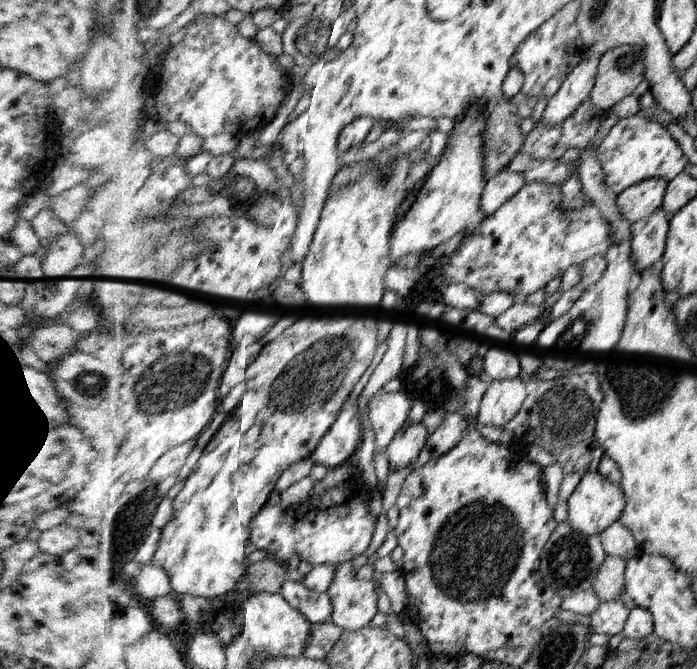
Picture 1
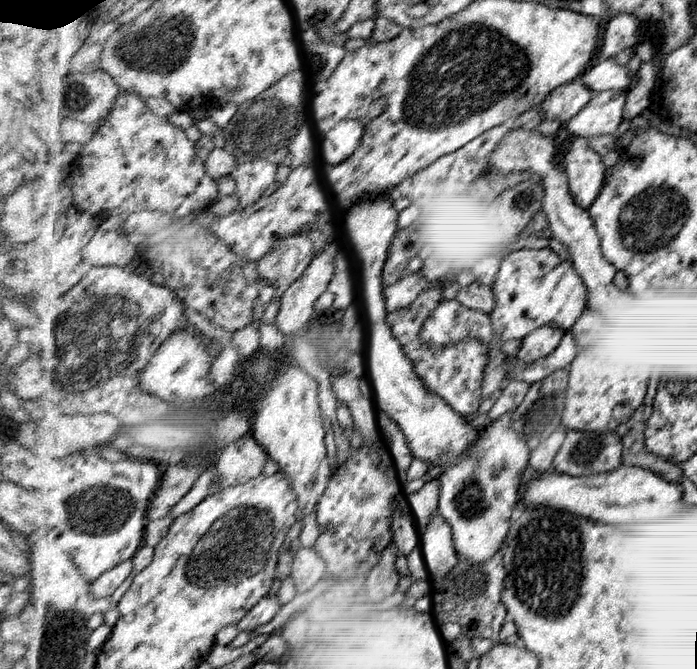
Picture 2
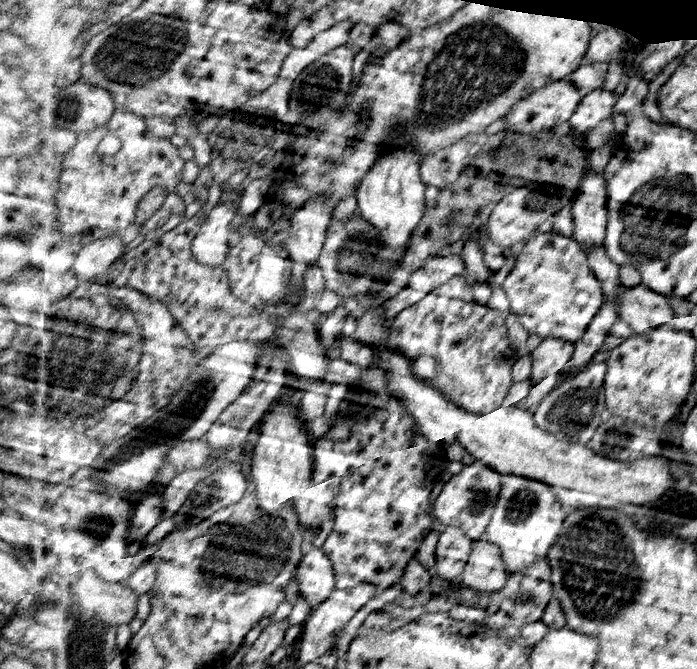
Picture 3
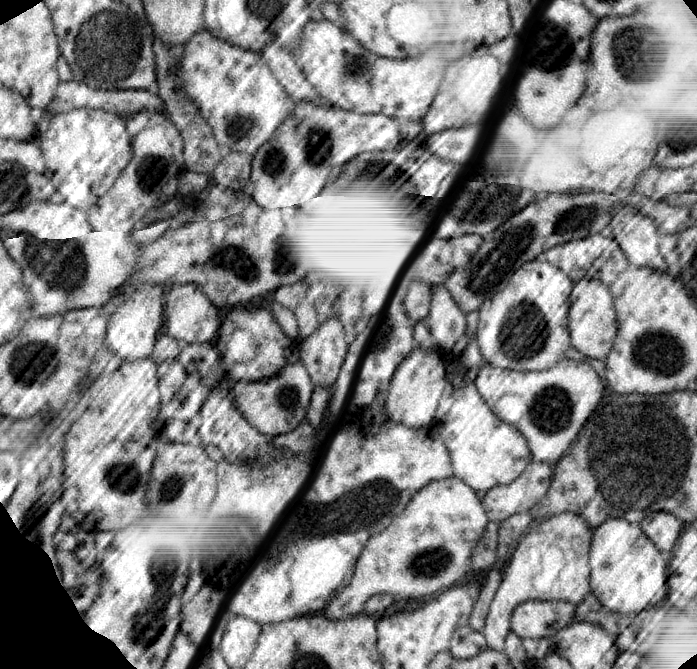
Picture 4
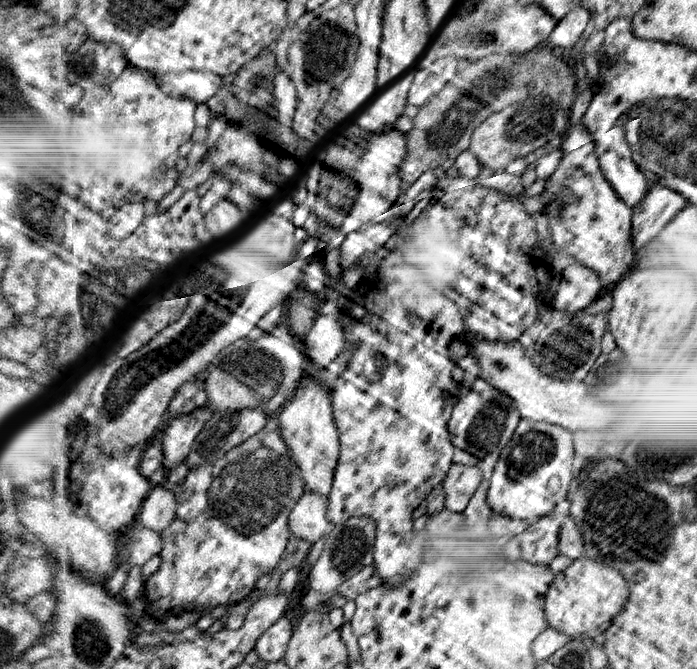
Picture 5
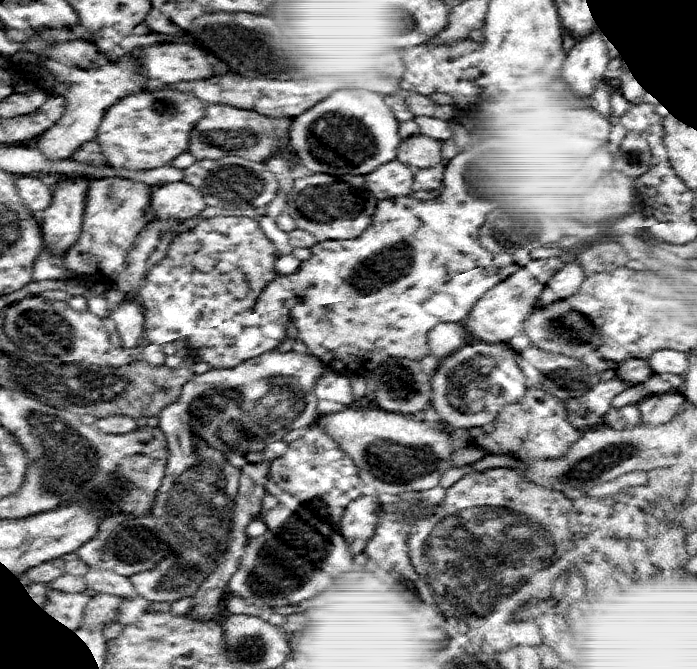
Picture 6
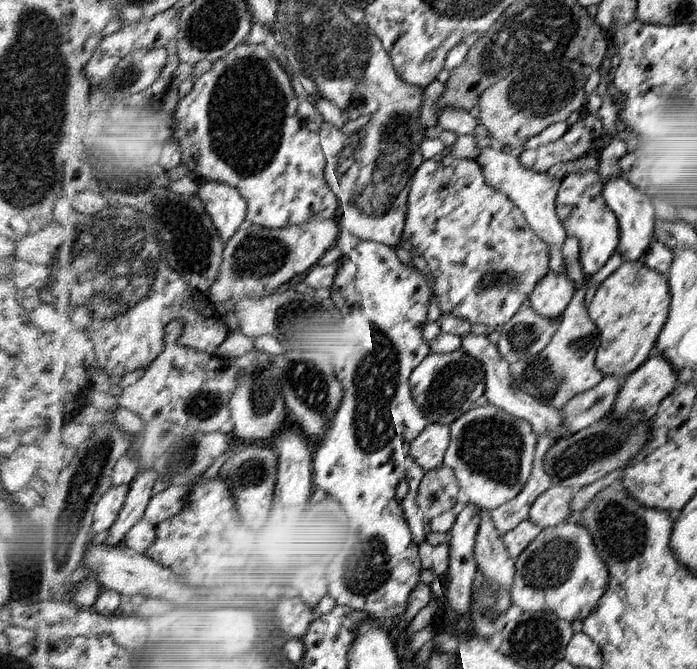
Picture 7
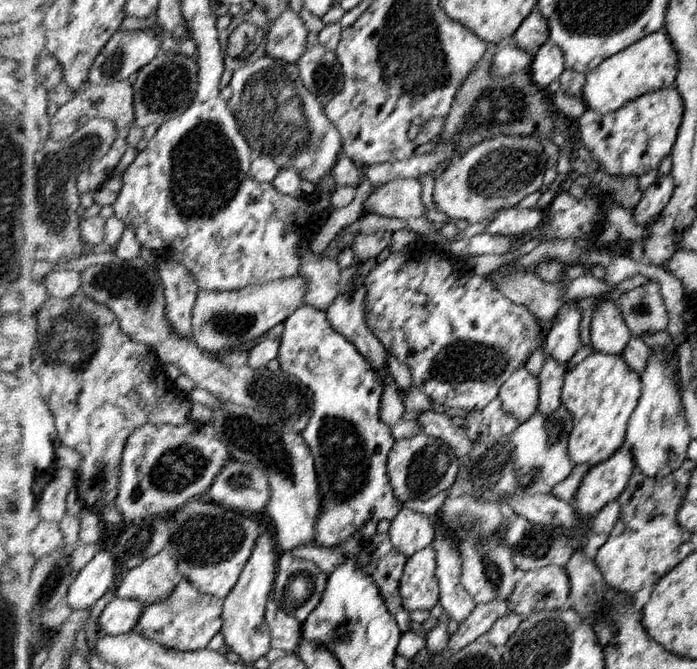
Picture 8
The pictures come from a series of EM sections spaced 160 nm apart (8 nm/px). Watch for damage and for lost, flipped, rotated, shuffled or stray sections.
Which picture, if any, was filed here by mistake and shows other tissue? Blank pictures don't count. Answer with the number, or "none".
4

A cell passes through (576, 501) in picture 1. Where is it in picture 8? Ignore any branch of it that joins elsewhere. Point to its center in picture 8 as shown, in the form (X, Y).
(555, 658)

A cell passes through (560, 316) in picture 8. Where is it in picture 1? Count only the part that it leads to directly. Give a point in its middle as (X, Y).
(636, 149)

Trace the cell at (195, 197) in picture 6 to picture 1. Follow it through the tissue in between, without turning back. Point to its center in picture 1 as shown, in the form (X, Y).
(639, 202)

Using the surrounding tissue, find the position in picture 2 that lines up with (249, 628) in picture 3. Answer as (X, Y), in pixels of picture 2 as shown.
(229, 629)

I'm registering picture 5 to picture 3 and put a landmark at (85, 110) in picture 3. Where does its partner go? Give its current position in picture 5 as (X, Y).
(98, 69)

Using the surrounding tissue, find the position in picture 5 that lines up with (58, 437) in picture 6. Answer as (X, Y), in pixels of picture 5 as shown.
(453, 37)

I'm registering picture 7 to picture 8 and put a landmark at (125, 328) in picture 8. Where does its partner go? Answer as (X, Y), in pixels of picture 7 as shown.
(163, 257)

